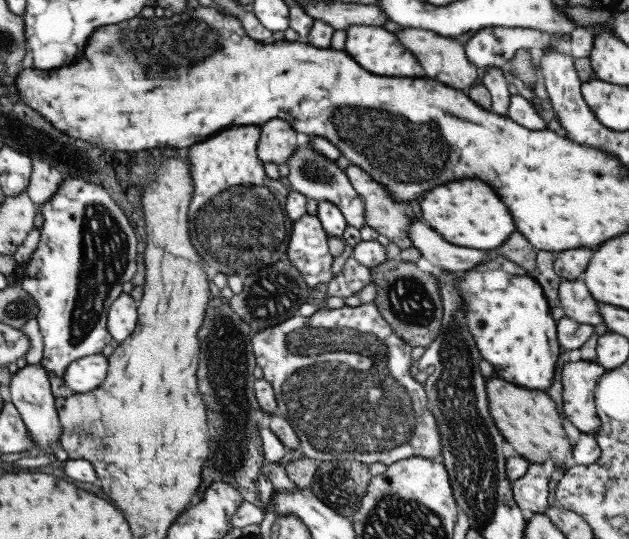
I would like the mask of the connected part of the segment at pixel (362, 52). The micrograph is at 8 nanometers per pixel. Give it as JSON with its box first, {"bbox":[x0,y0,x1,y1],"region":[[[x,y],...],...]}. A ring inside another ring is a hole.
{"bbox":[343,25,424,77],"region":[[[347,25],[345,35],[343,50],[365,71],[385,77],[424,77],[423,68],[415,57],[399,43],[399,39],[393,32],[387,31],[382,26]]]}

